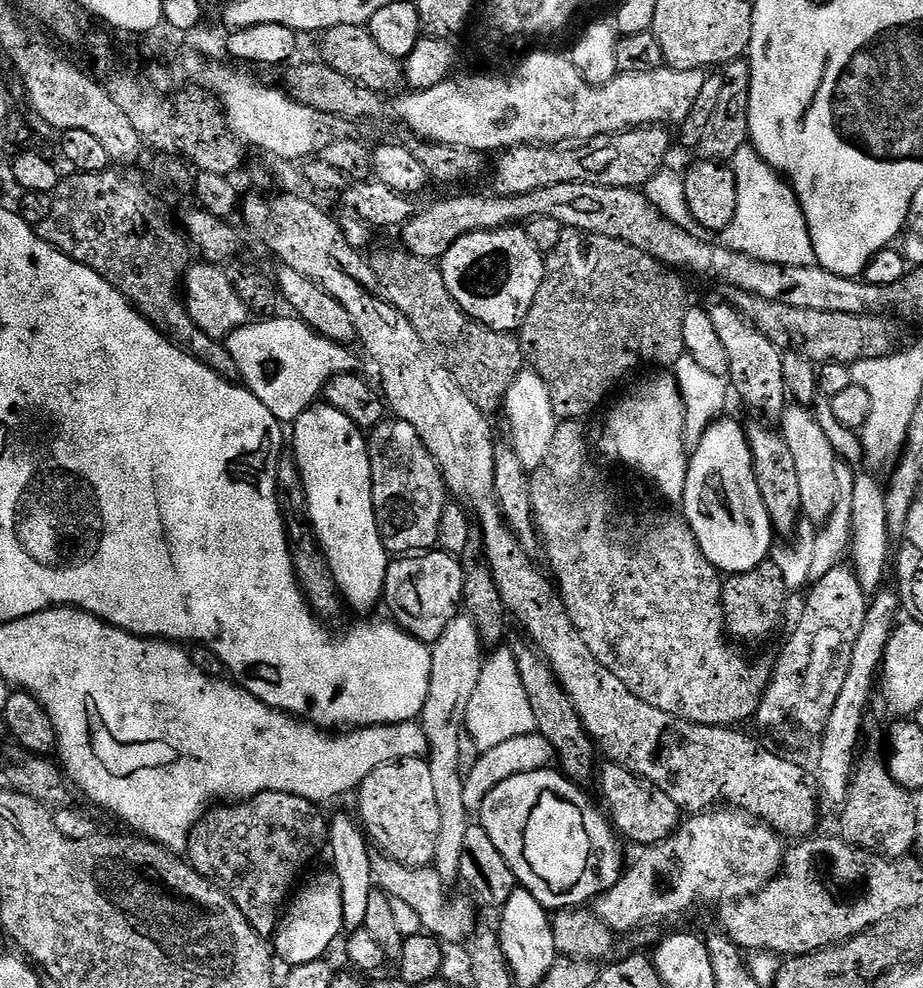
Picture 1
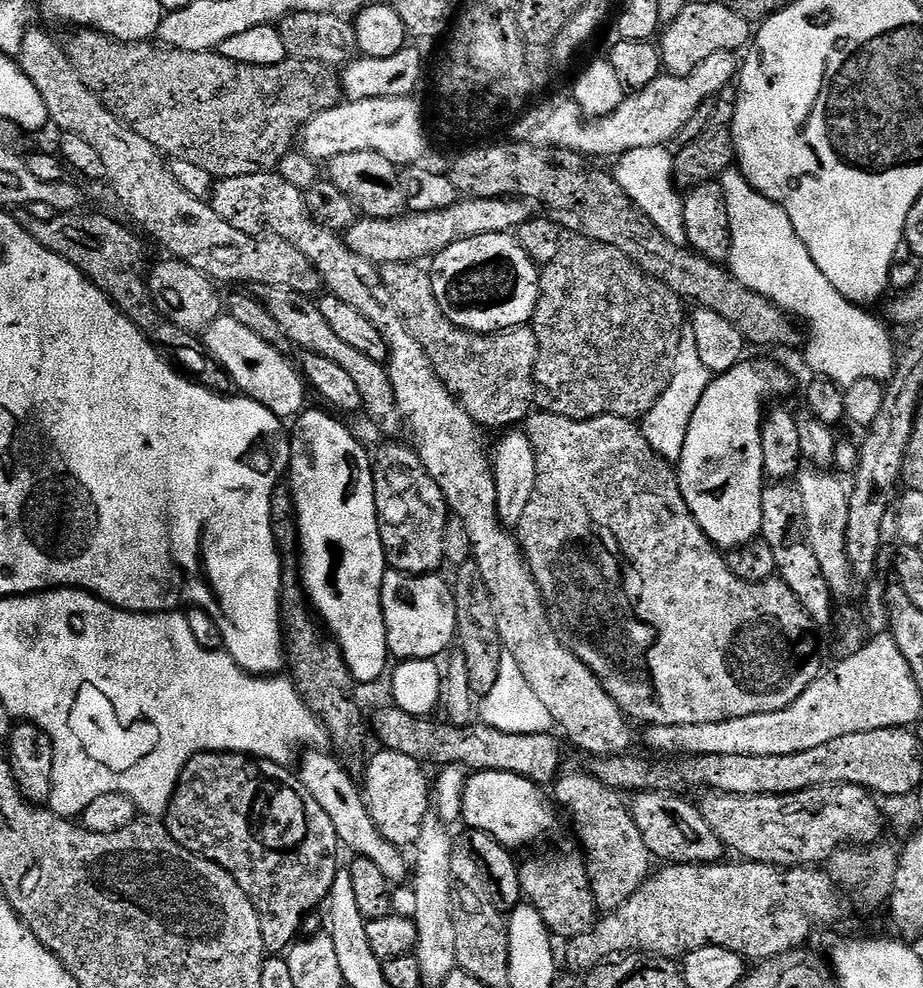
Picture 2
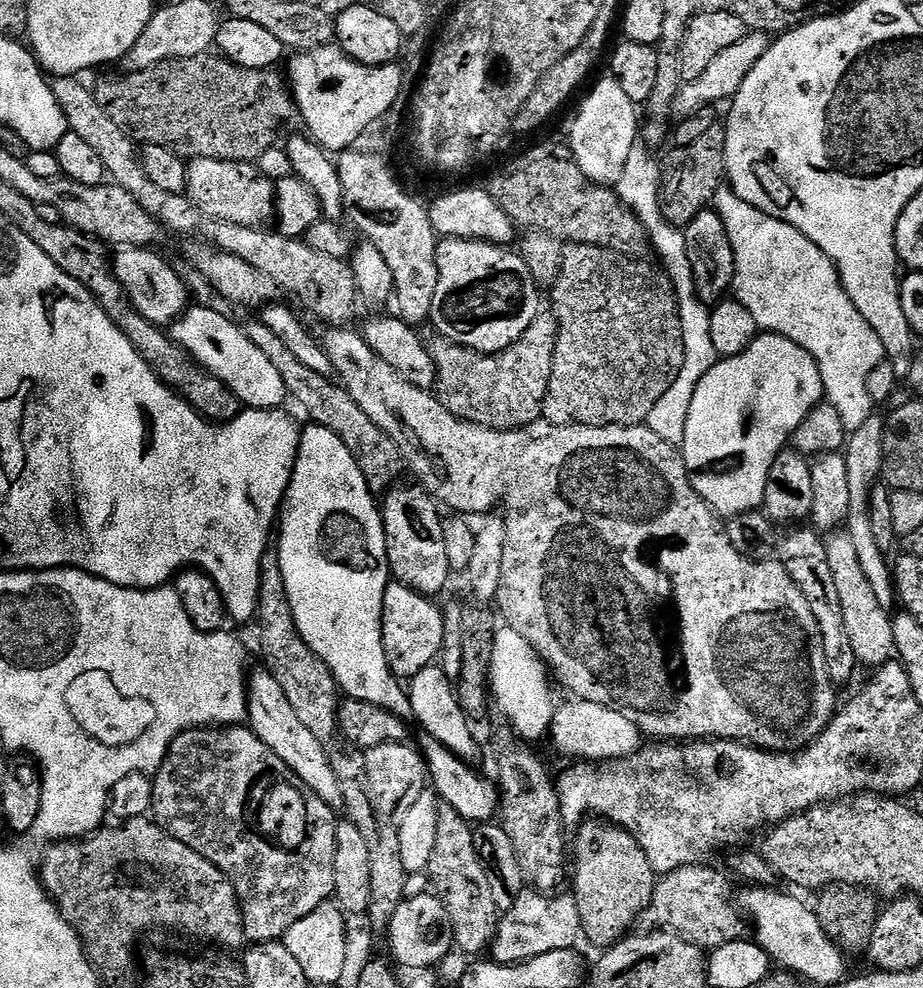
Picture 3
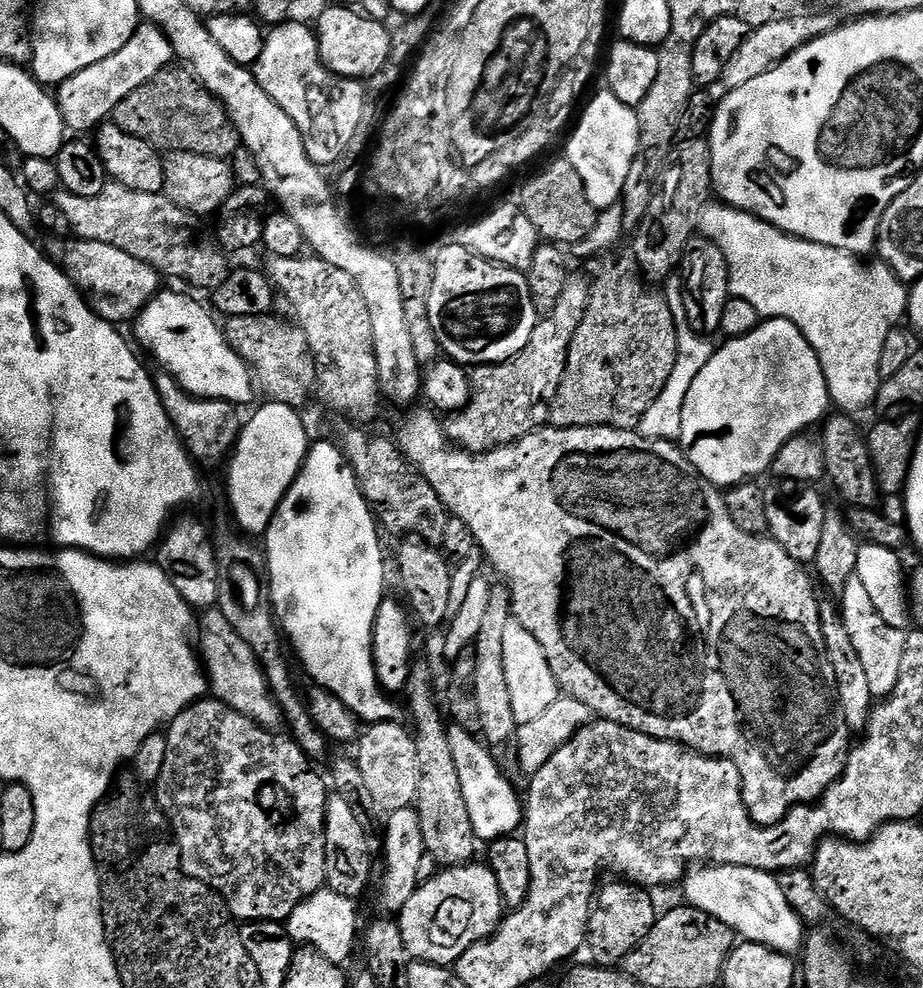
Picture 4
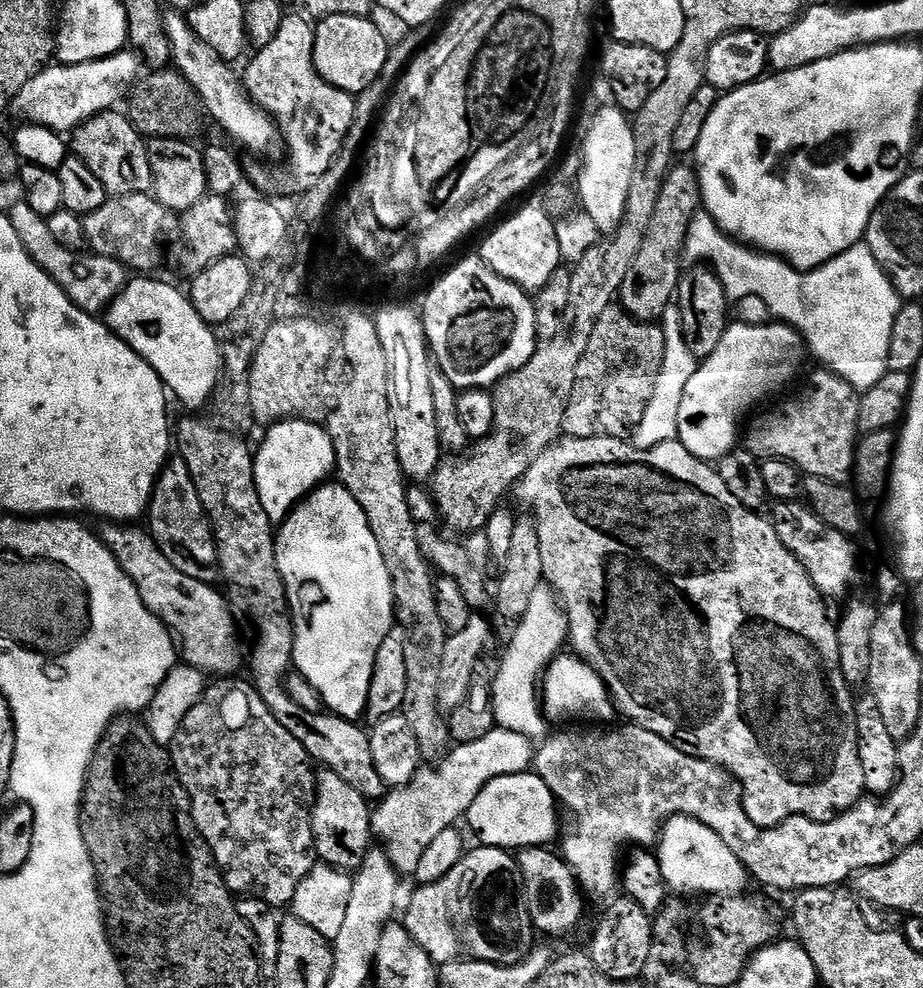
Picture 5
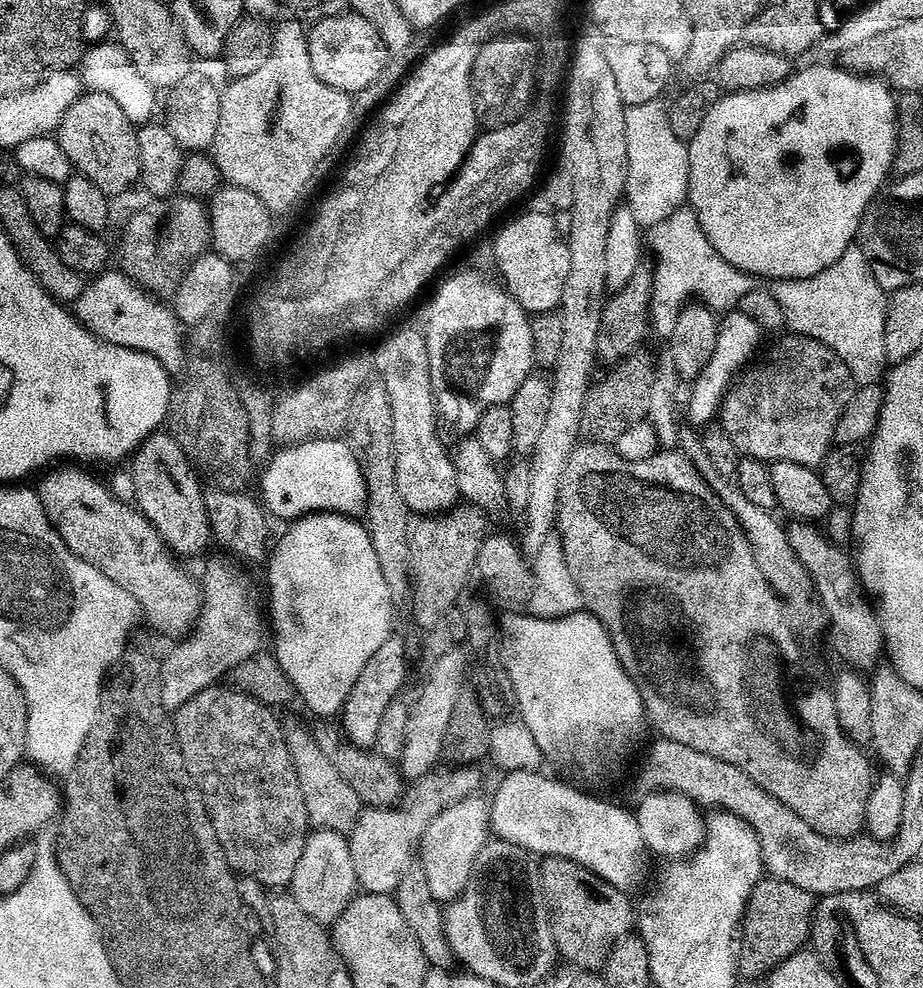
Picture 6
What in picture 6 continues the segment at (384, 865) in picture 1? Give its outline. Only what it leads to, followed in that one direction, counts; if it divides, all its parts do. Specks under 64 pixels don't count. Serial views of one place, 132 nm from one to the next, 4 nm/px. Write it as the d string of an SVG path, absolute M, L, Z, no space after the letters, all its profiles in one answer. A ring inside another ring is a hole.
M56 466L51 470L43 473L44 481L41 482L40 488L38 487L38 495L40 502L44 507L45 514L48 516L48 520L52 523L52 526L57 534L62 538L62 542L66 542L66 546L74 555L82 562L90 562L90 566L94 566L94 570L99 570L100 573L106 574L106 578L110 578L110 582L114 582L114 586L122 586L122 590L126 590L126 594L130 594L130 598L134 598L134 602L140 607L143 619L148 620L148 624L157 632L160 636L165 636L166 639L172 640L171 642L179 642L196 627L196 619L200 616L200 606L202 603L202 588L199 583L196 584L192 581L192 576L183 568L181 561L177 559L171 551L169 551L167 545L164 544L164 540L160 536L155 526L149 522L140 509L133 506L131 503L123 504L110 489L104 484L99 484L94 477L91 476L91 471L85 470L80 466Z

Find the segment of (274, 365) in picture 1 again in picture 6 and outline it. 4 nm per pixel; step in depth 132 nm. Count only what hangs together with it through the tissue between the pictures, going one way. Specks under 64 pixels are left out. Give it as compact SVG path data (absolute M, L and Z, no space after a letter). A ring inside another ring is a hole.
M109 270L95 277L85 287L84 293L76 299L74 315L80 324L88 332L95 334L99 340L105 340L107 344L113 344L119 348L129 348L132 353L140 353L142 356L152 356L170 374L180 374L184 371L186 359L186 336L182 331L182 325L176 318L167 303L161 302L151 292L145 292L139 288L133 280L119 270Z

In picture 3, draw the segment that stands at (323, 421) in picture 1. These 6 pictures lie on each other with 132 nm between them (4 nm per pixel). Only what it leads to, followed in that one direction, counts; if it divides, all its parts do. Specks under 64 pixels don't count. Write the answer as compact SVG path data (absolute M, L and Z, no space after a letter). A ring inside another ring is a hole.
M309 423L307 427L300 434L300 453L296 455L296 465L292 471L292 480L288 483L288 491L282 505L282 515L278 520L278 532L280 528L278 543L280 545L280 561L282 562L282 578L284 579L286 594L294 614L294 622L298 626L302 638L310 646L310 650L314 650L314 654L318 654L318 658L322 658L322 662L326 662L326 666L330 666L336 683L340 685L341 693L345 697L361 700L362 702L370 702L374 706L382 706L382 710L390 710L395 716L411 717L411 695L406 691L405 685L397 680L396 675L390 670L390 666L386 662L386 650L382 646L382 602L384 601L384 592L388 589L390 583L390 573L388 571L388 555L386 554L384 517L378 507L377 497L368 488L366 478L362 474L354 454L350 450L346 450L342 438L338 438L338 434L326 430L321 424Z

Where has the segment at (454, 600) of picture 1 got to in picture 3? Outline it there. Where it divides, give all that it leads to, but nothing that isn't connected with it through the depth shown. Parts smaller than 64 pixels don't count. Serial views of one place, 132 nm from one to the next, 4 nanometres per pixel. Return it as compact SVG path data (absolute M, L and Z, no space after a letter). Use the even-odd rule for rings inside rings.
M389 583L384 592L382 602L382 646L386 650L386 662L390 670L401 682L411 681L413 676L419 674L423 668L431 668L437 663L443 650L443 611L441 605L435 599L415 592L404 584Z

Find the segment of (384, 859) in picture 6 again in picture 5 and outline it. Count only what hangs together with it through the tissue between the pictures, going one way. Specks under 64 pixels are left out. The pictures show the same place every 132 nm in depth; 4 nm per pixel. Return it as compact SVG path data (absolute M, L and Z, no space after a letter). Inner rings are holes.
M502 727L493 728L486 738L478 738L478 742L469 744L456 744L449 751L443 760L435 766L421 767L416 773L415 778L406 786L391 789L385 795L384 799L375 805L372 813L372 834L377 841L382 843L382 850L391 858L393 866L399 875L415 875L419 862L422 860L422 854L426 854L430 842L442 834L442 830L459 825L467 817L470 806L474 798L482 789L499 776L513 776L529 771L534 764L534 744L533 741L527 740L522 734L514 734L510 730Z

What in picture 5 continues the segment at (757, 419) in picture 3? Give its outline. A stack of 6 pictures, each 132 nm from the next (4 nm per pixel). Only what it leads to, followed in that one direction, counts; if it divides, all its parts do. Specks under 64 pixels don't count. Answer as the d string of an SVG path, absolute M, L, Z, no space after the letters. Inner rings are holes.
M783 322L762 326L729 323L722 342L718 342L718 350L699 361L694 378L686 385L686 394L682 394L682 406L678 409L680 444L686 446L694 458L719 462L737 447L742 432L740 419L755 404L782 391L799 374L804 356L804 340L795 328Z

